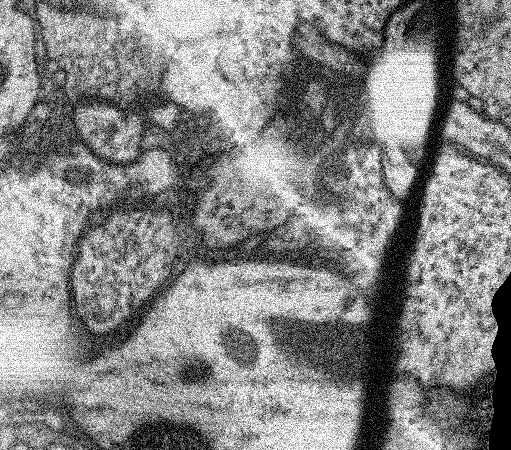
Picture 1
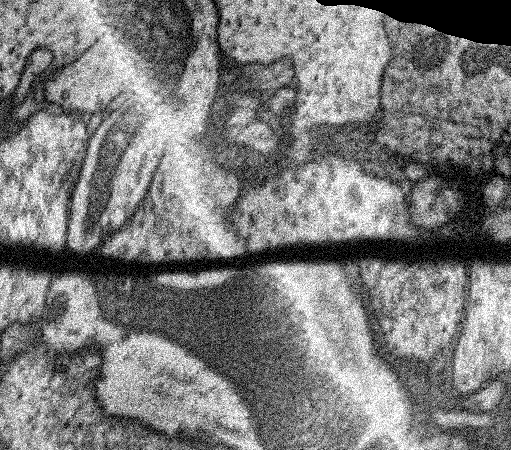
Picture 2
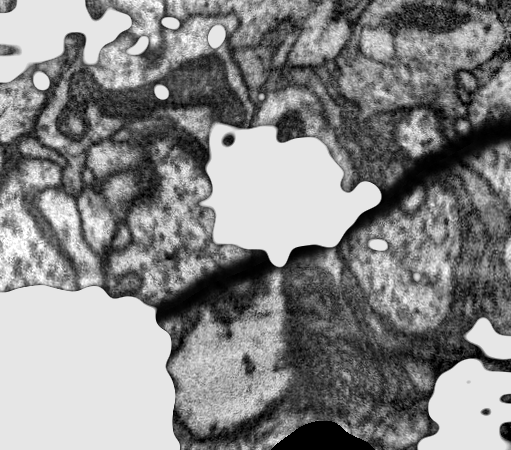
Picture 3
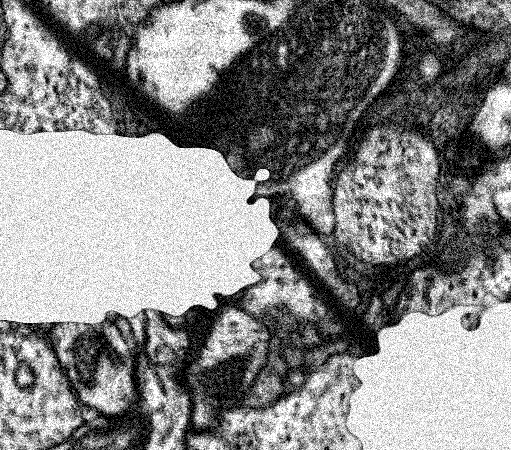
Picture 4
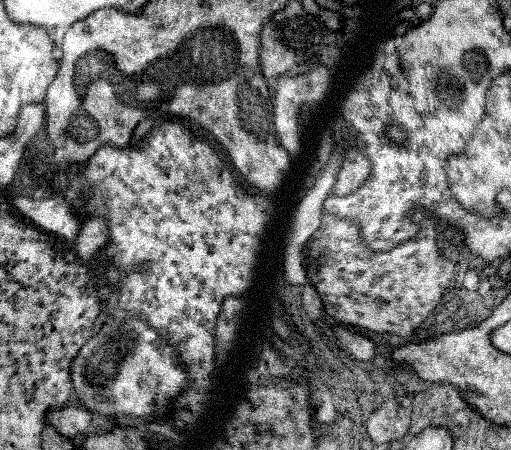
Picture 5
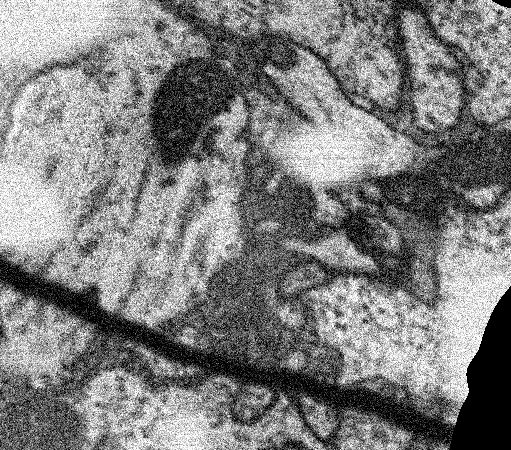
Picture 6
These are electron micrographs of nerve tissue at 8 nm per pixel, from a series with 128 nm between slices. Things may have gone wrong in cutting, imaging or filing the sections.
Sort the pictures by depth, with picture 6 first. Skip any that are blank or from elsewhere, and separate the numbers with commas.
6, 1, 2, 4, 3, 5

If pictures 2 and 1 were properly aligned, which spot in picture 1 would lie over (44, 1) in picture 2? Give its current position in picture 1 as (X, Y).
(474, 44)

